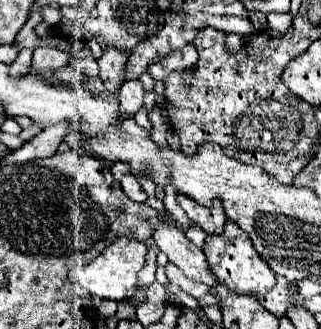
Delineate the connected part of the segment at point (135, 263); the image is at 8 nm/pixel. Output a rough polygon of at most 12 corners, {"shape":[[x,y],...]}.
{"shape":[[119,237],[71,271],[93,297],[135,295],[147,245]]}

